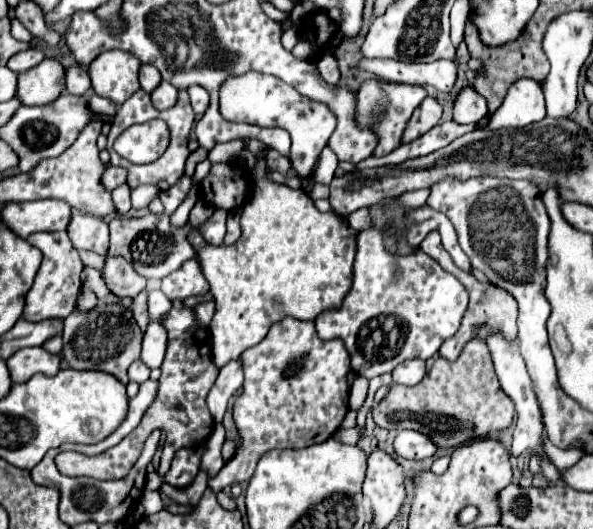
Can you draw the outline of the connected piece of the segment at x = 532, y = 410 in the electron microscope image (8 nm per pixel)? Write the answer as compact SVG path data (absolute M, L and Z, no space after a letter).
M495 330L493 334L489 334L489 338L485 342L491 350L495 372L497 372L497 378L501 382L501 388L513 400L515 410L517 410L517 424L515 424L515 432L513 432L511 454L516 457L524 452L541 452L541 440L545 436L545 426L543 426L543 420L541 420L541 408L539 408L539 402L535 398L531 378L527 374L525 360L521 358L517 340L509 342L509 340L501 338L501 334L497 334L497 330Z

